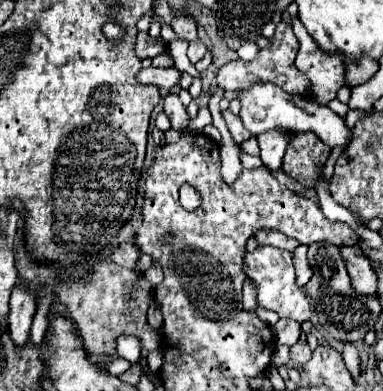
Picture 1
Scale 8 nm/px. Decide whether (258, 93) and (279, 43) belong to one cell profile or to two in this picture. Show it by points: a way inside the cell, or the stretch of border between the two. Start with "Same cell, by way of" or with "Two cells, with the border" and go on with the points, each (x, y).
Two cells, with the border (238, 91), (250, 88), (254, 83), (262, 82), (273, 83), (281, 87), (285, 93), (290, 93), (290, 95), (306, 97)

